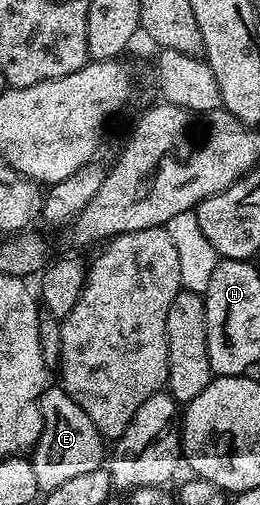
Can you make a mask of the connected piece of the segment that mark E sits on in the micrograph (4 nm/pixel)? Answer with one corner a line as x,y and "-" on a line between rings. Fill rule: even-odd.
61,385
45,387
39,398
39,410
43,430
30,456
37,481
60,480
65,484
71,478
97,473
106,458
106,442
94,422

